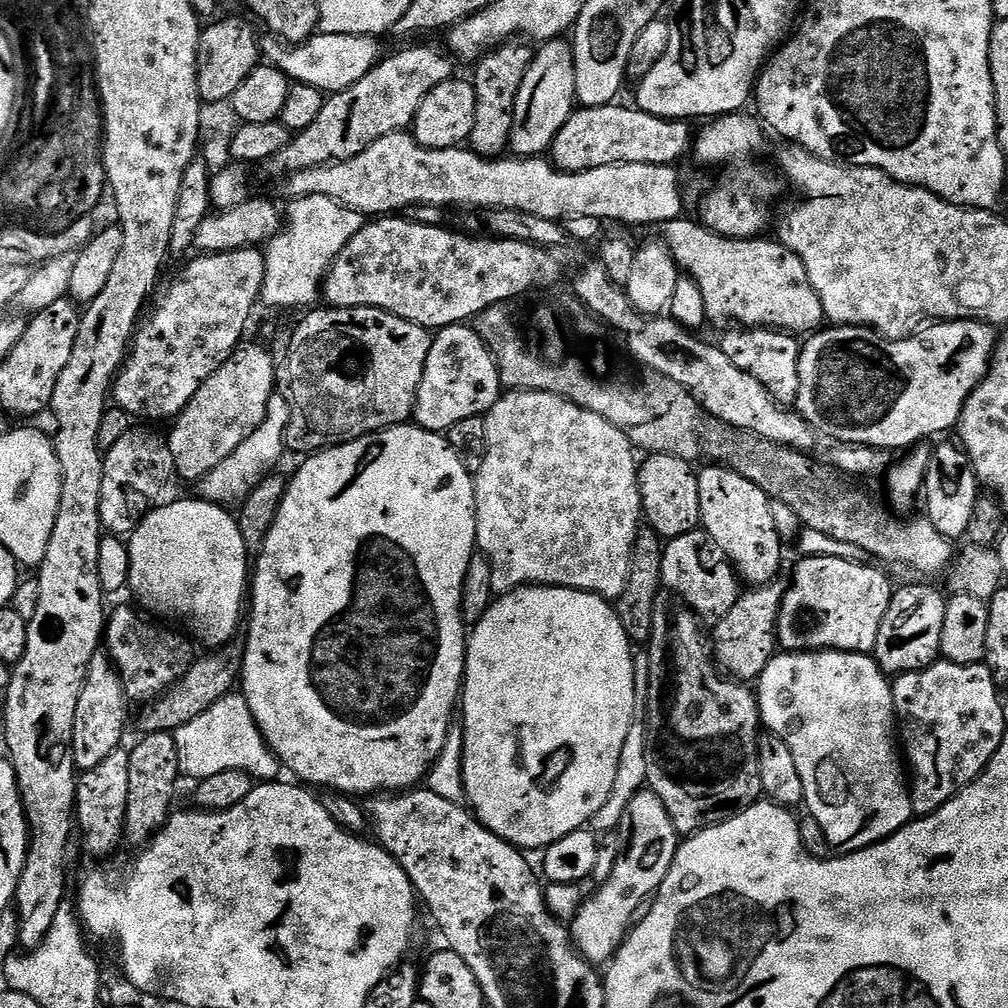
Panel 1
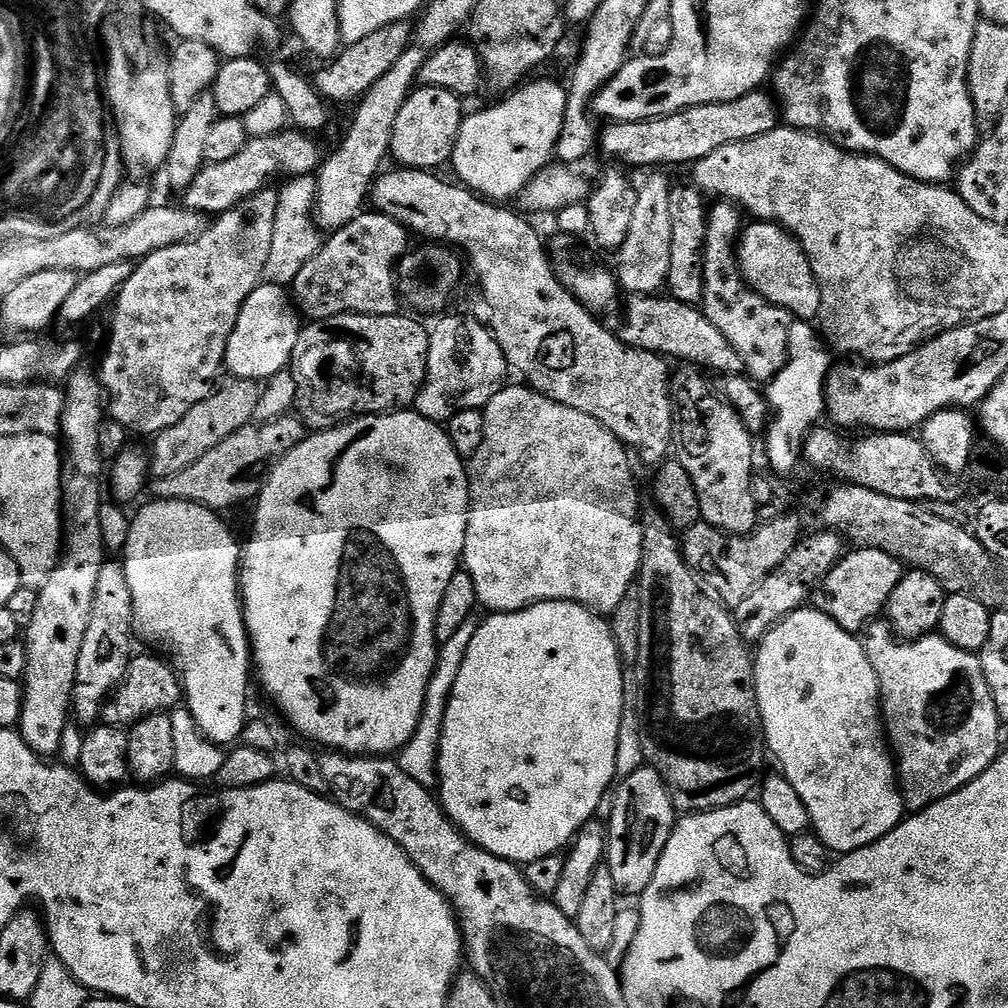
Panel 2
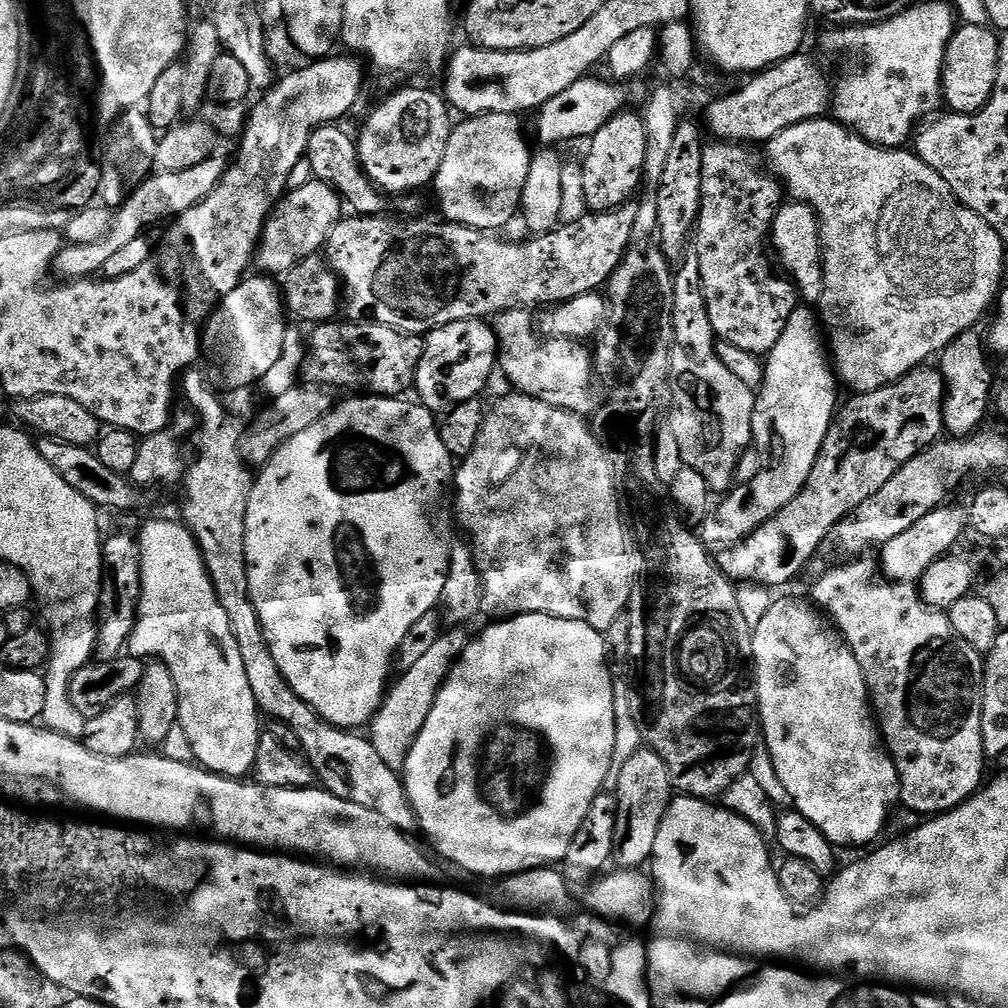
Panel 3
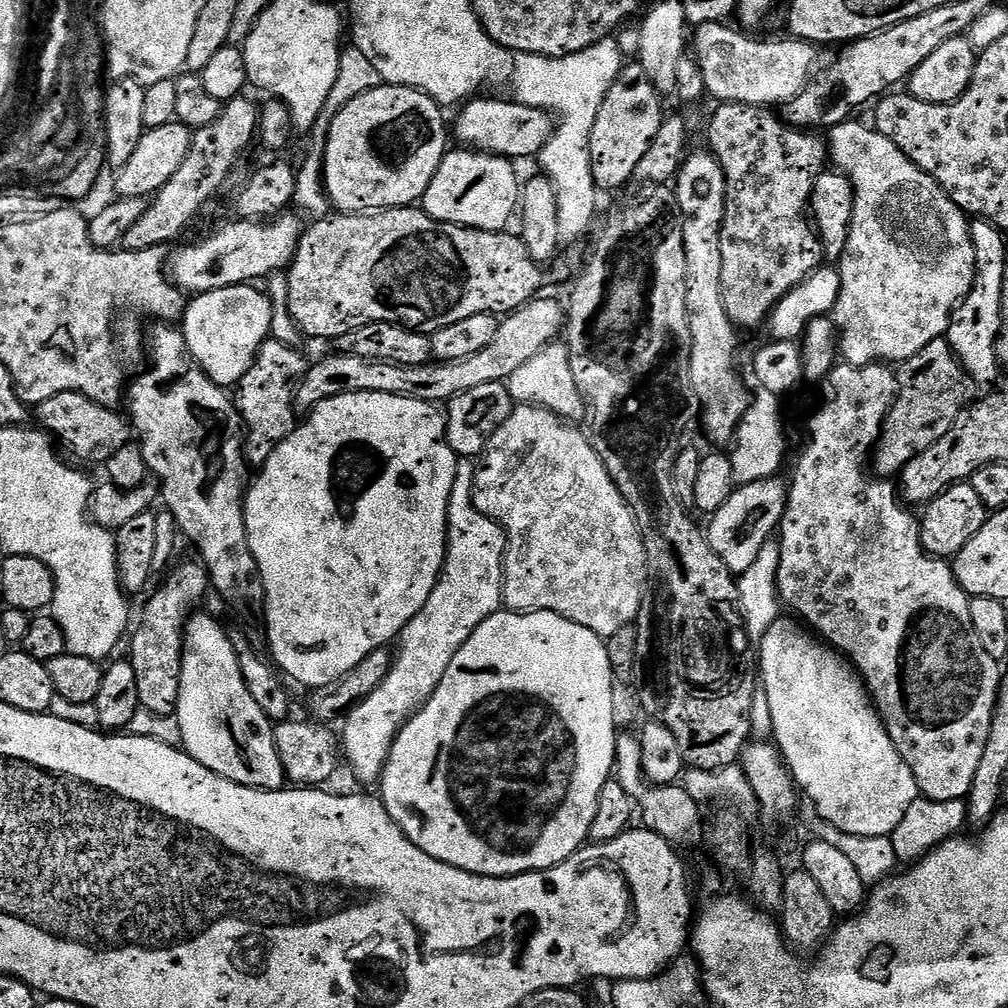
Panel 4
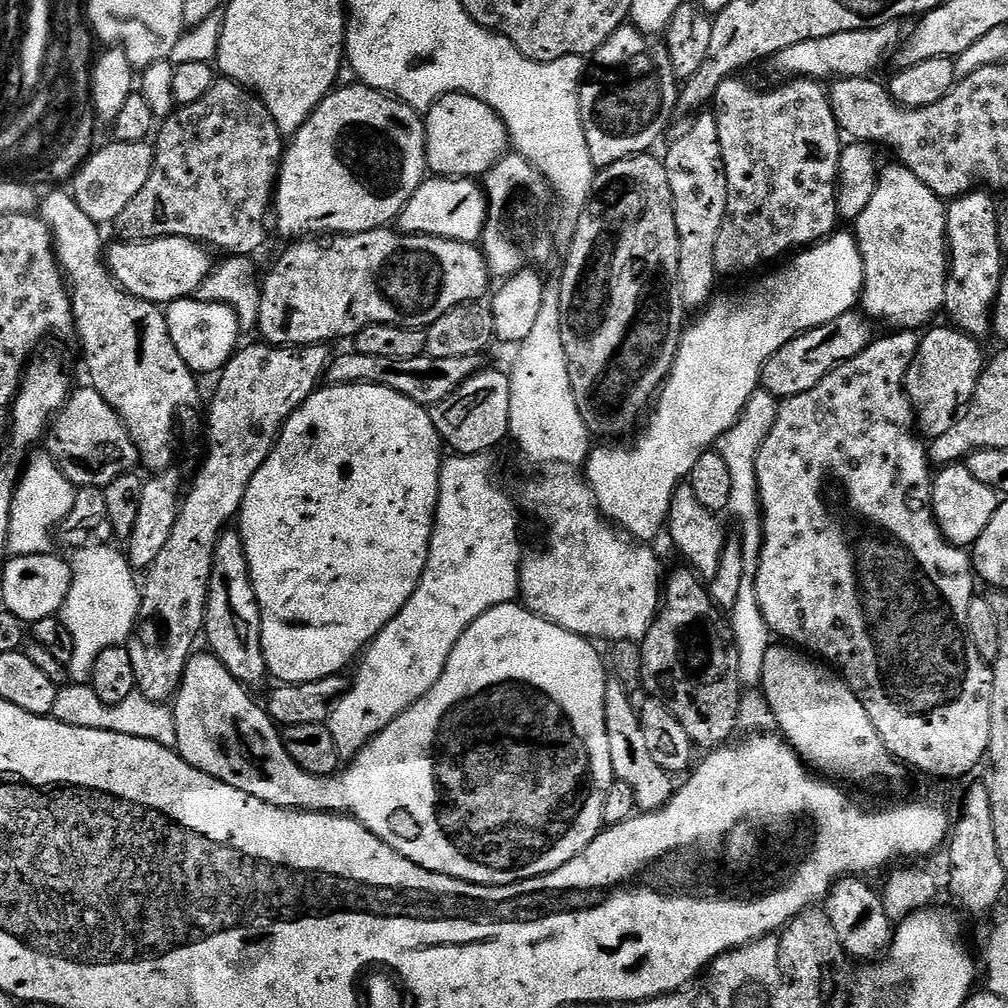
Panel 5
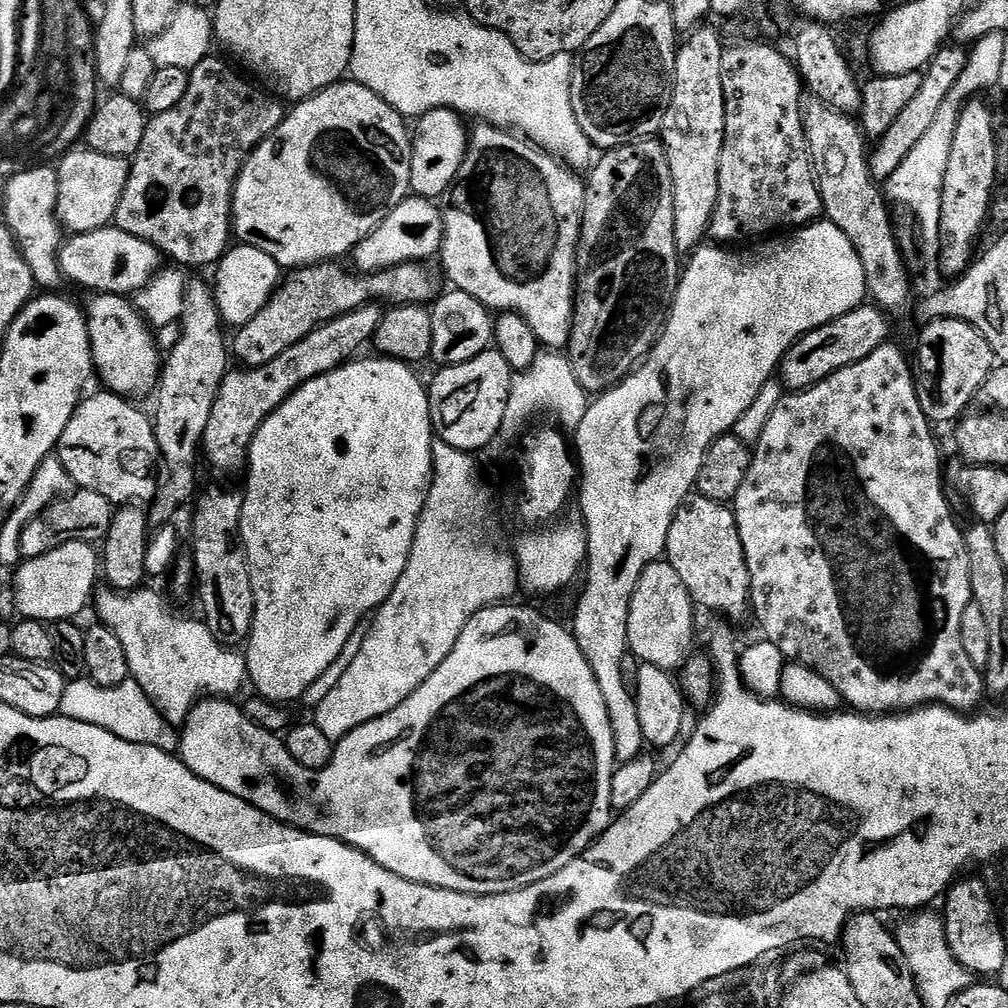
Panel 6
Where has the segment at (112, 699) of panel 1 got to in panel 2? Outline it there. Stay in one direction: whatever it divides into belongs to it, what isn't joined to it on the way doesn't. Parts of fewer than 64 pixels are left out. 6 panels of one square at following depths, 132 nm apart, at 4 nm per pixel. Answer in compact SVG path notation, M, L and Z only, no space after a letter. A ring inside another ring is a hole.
M105 562L102 574L98 574L98 590L94 592L94 610L90 614L90 626L86 626L82 654L78 654L78 670L76 685L72 691L71 710L77 725L96 726L101 723L105 704L128 673L134 655L132 636L134 640L135 628L136 615L132 605L130 582L124 573L123 563Z

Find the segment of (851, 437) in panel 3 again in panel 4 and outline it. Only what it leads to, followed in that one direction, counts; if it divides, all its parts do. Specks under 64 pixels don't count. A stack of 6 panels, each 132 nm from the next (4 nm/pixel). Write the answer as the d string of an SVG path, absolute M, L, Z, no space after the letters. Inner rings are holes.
M947 339L930 342L914 358L903 361L898 372L898 395L883 422L880 442L874 449L874 472L880 478L895 477L922 450L930 450L938 438L942 438L954 426L958 414L969 403L970 381L960 365L960 359L952 353Z

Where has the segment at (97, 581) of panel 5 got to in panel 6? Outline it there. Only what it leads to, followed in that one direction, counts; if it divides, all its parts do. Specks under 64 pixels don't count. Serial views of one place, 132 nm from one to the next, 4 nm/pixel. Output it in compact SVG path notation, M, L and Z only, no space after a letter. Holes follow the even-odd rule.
M141 586L134 592L117 592L115 590L104 590L104 593L97 595L94 600L99 623L106 625L122 642L126 650L126 662L131 679L142 686L142 690L154 702L154 706L166 718L166 722L173 726L182 726L188 721L193 706L201 698L232 698L235 692L243 684L246 684L246 660L240 656L235 647L222 645L214 634L210 634L207 624L203 619L196 618L187 624L180 616L175 616L168 609L168 604L149 586ZM188 636L188 668L176 668L180 660L180 651L184 648L184 639Z

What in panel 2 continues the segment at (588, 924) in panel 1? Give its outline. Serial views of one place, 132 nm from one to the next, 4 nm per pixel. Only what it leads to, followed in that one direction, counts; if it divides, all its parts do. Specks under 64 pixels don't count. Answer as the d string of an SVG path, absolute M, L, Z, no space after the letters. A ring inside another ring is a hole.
M650 767L634 770L634 774L623 777L615 789L616 801L610 804L612 819L606 824L606 863L614 878L614 886L625 897L639 897L640 893L650 886L650 878L654 878L654 870L658 870L658 862L662 858L662 850L666 850L666 842L670 842L670 834L676 827L678 813L668 794L660 774Z

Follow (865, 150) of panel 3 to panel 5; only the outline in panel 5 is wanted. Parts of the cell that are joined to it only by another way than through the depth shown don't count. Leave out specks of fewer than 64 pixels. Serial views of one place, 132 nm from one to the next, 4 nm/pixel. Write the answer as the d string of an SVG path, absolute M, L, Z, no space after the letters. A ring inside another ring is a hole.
M899 162L881 167L878 186L870 206L854 222L856 244L862 254L864 290L860 293L862 311L869 320L889 324L892 330L920 330L928 319L944 307L944 291L948 285L948 235L946 234L945 201L930 190L909 168Z

